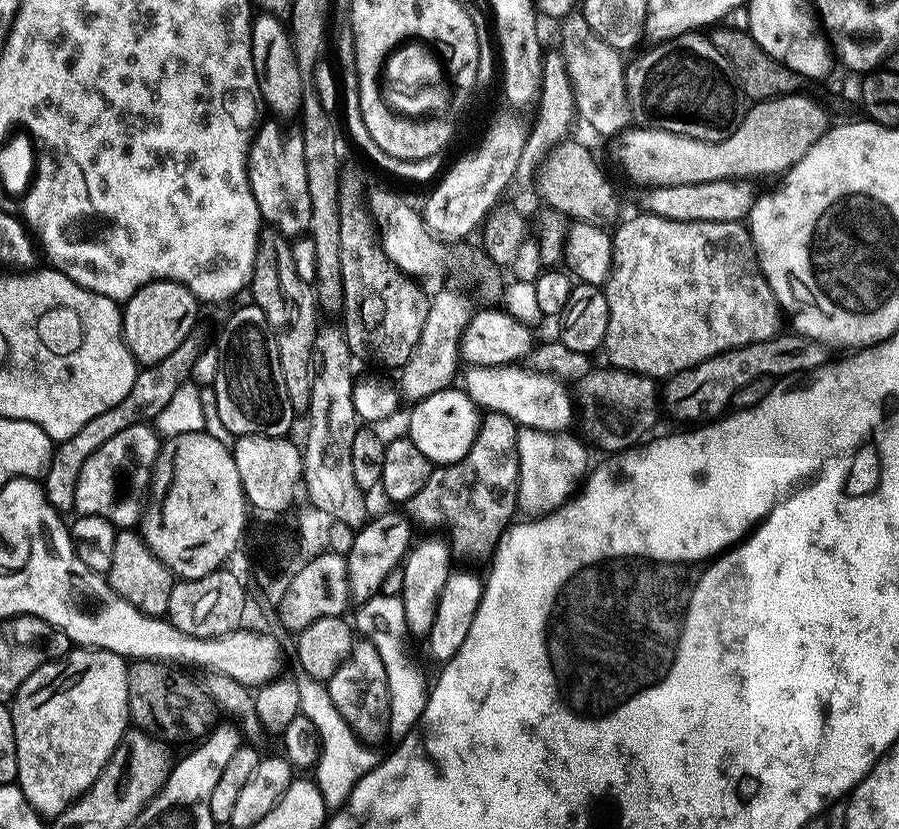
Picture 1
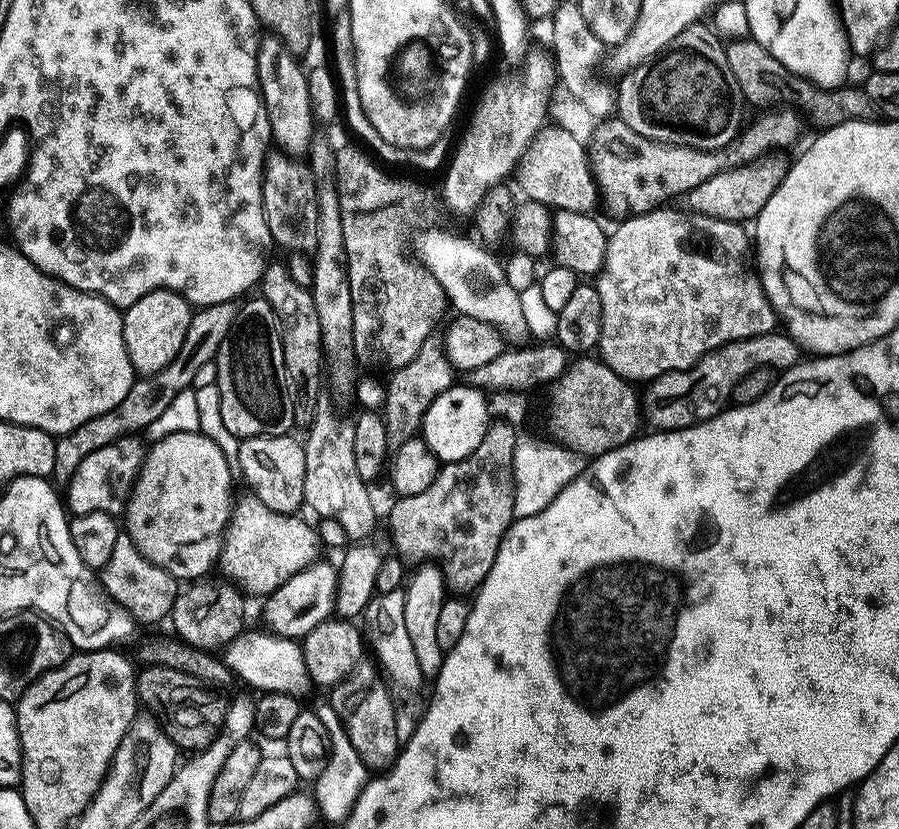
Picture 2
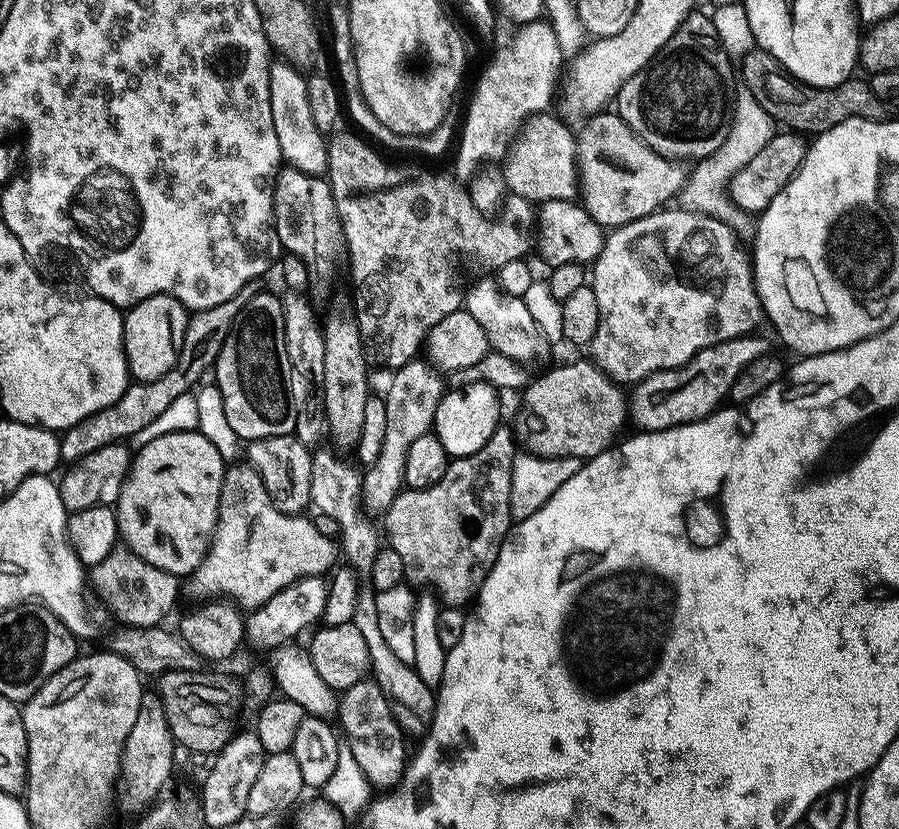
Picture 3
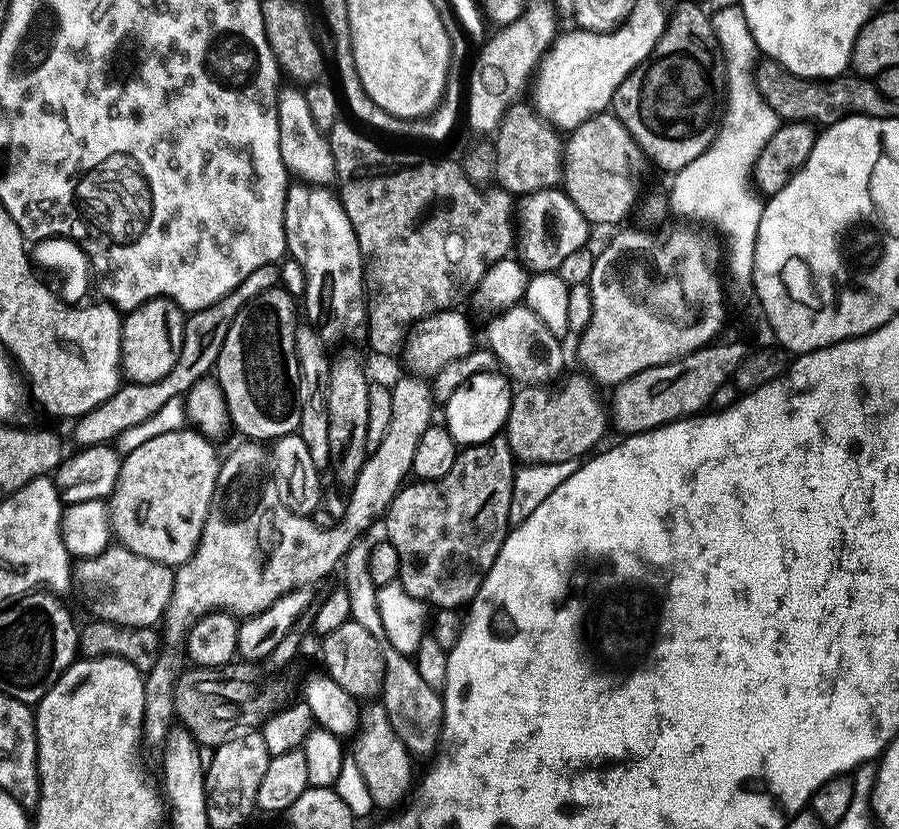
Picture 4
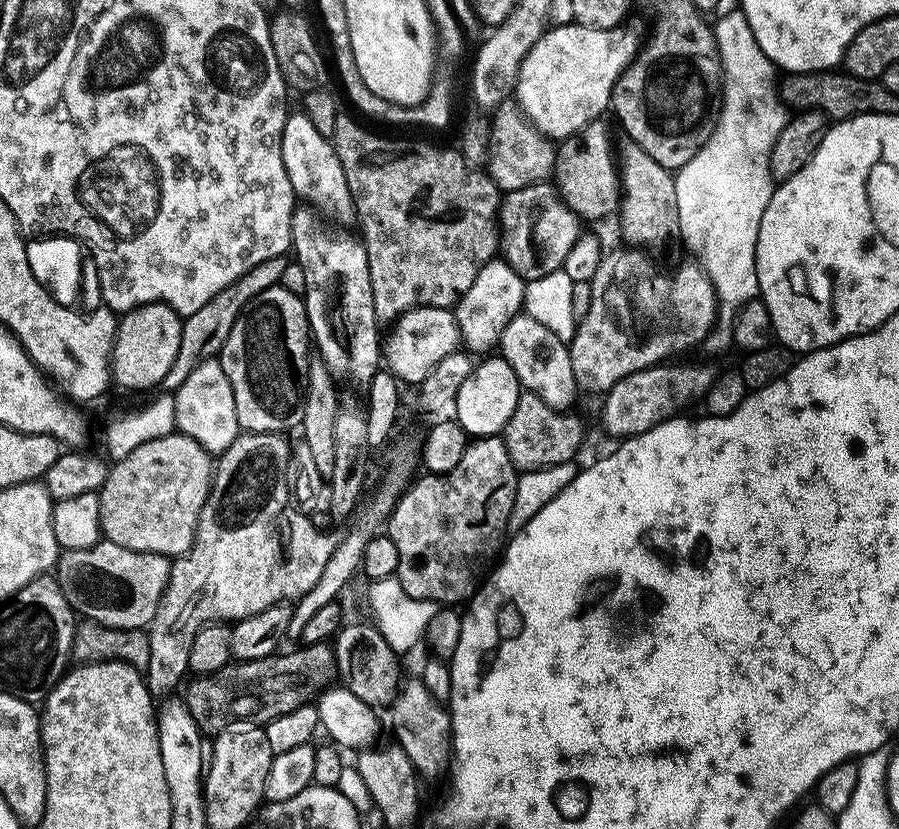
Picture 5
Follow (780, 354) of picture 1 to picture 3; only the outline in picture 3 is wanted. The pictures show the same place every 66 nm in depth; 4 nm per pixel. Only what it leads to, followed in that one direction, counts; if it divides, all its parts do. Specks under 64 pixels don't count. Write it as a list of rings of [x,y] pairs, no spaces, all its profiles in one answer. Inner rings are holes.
[[[749,334],[730,338],[726,342],[718,342],[714,346],[706,346],[701,352],[697,352],[694,359],[689,364],[683,364],[677,368],[663,368],[660,372],[655,372],[639,381],[630,392],[630,420],[636,423],[637,429],[646,432],[661,432],[667,428],[673,428],[679,424],[692,424],[696,420],[704,420],[711,416],[728,400],[730,386],[734,386],[734,378],[750,366],[756,358],[769,355],[768,340],[761,334]]]

